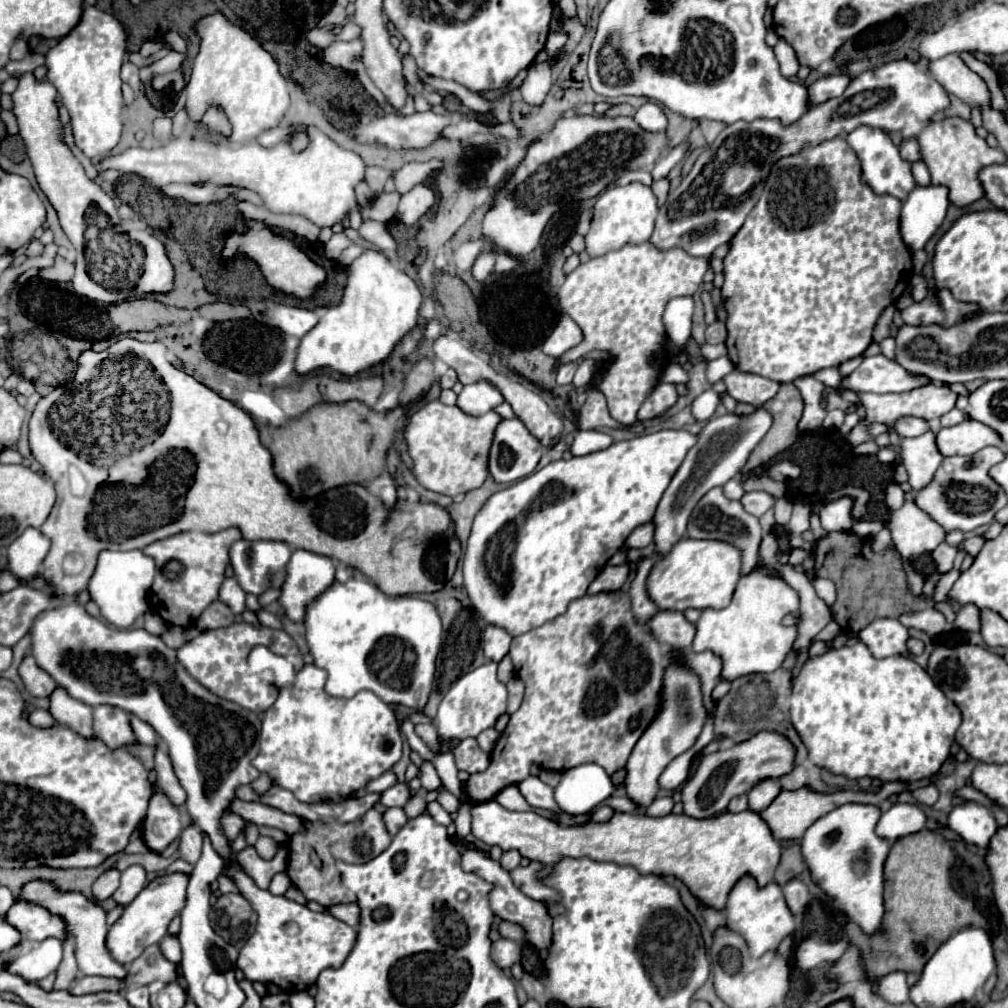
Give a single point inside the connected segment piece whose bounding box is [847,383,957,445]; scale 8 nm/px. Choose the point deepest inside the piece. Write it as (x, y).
(929, 401)

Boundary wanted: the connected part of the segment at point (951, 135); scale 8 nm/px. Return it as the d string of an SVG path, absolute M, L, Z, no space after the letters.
M939 117L929 121L927 127L919 133L919 145L923 161L931 173L931 183L947 187L949 201L957 207L967 207L985 195L985 189L979 181L979 173L983 167L1007 163L1005 153L1001 149L991 149L985 139L975 133L971 121L963 121L957 117Z

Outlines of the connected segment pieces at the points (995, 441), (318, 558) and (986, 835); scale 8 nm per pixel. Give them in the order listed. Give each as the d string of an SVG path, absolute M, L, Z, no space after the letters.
M963 421L953 427L945 427L935 435L937 449L943 457L951 455L973 455L975 451L987 447L987 445L997 445L999 447L999 435L989 429L987 425L979 421Z
M297 549L287 565L287 579L279 603L293 623L303 623L307 607L335 583L335 565L329 557Z
M975 801L957 805L949 813L947 823L949 823L949 829L955 831L965 843L977 845L981 849L989 849L991 837L999 829L991 809L981 803L975 803Z

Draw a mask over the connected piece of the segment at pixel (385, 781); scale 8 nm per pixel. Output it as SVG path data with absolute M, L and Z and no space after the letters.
M387 771L387 773L379 775L377 779L365 783L361 789L353 791L353 793L349 795L349 799L359 799L359 797L363 797L363 795L367 795L367 793L381 793L381 791L385 791L387 787L391 787L391 785L395 785L395 783L397 783L395 773L393 773L393 771Z

